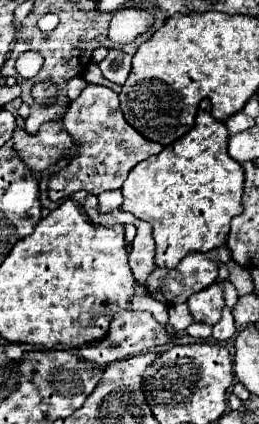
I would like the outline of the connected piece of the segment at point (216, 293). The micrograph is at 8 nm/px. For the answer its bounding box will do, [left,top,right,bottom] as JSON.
[187,283,225,325]

